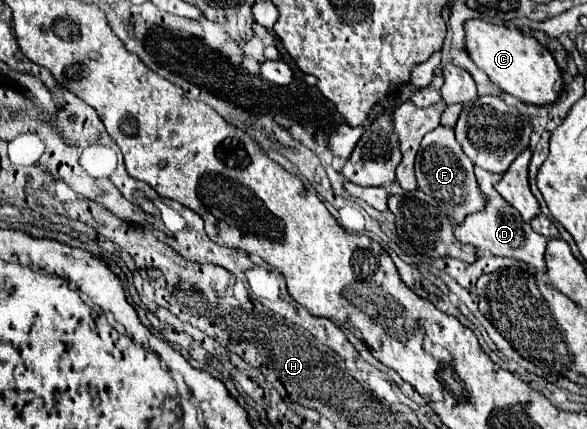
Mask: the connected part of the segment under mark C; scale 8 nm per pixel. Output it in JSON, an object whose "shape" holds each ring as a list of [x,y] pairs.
{"shape":[[[469,19],[465,23],[465,33],[465,47],[471,61],[505,93],[527,105],[551,105],[559,99],[563,91],[563,73],[553,55],[533,37],[523,35],[515,27],[493,25],[481,19]]]}

